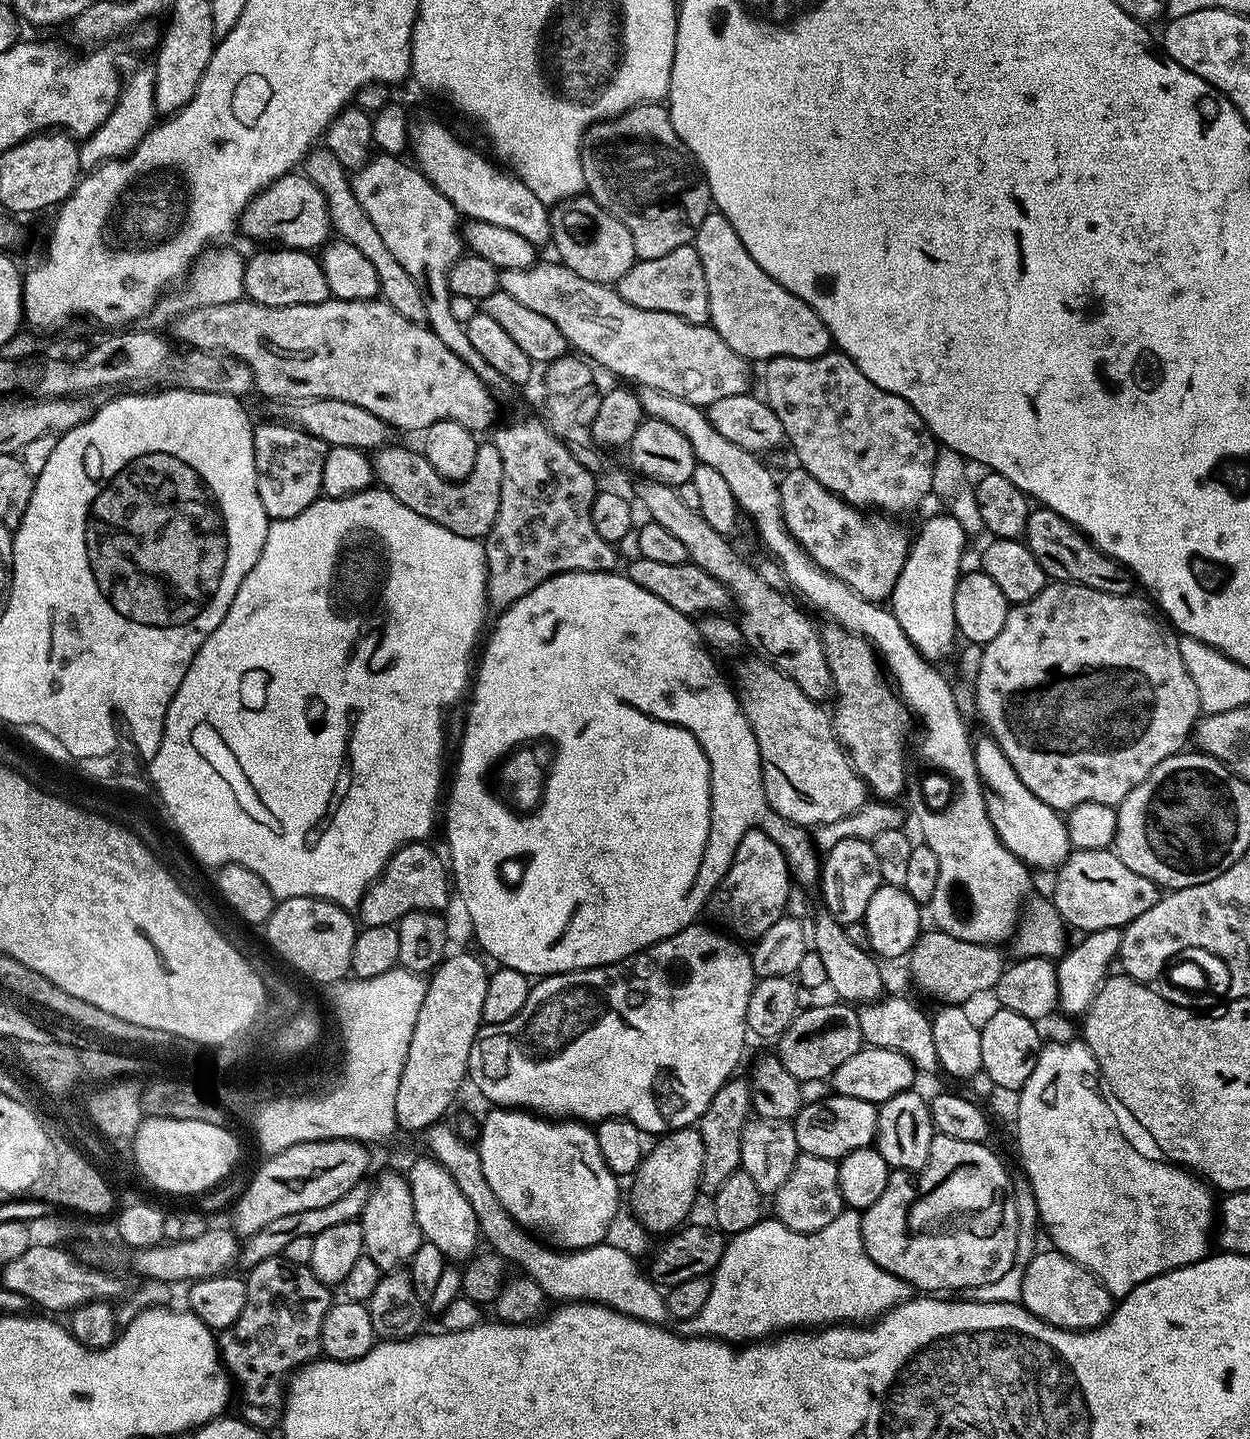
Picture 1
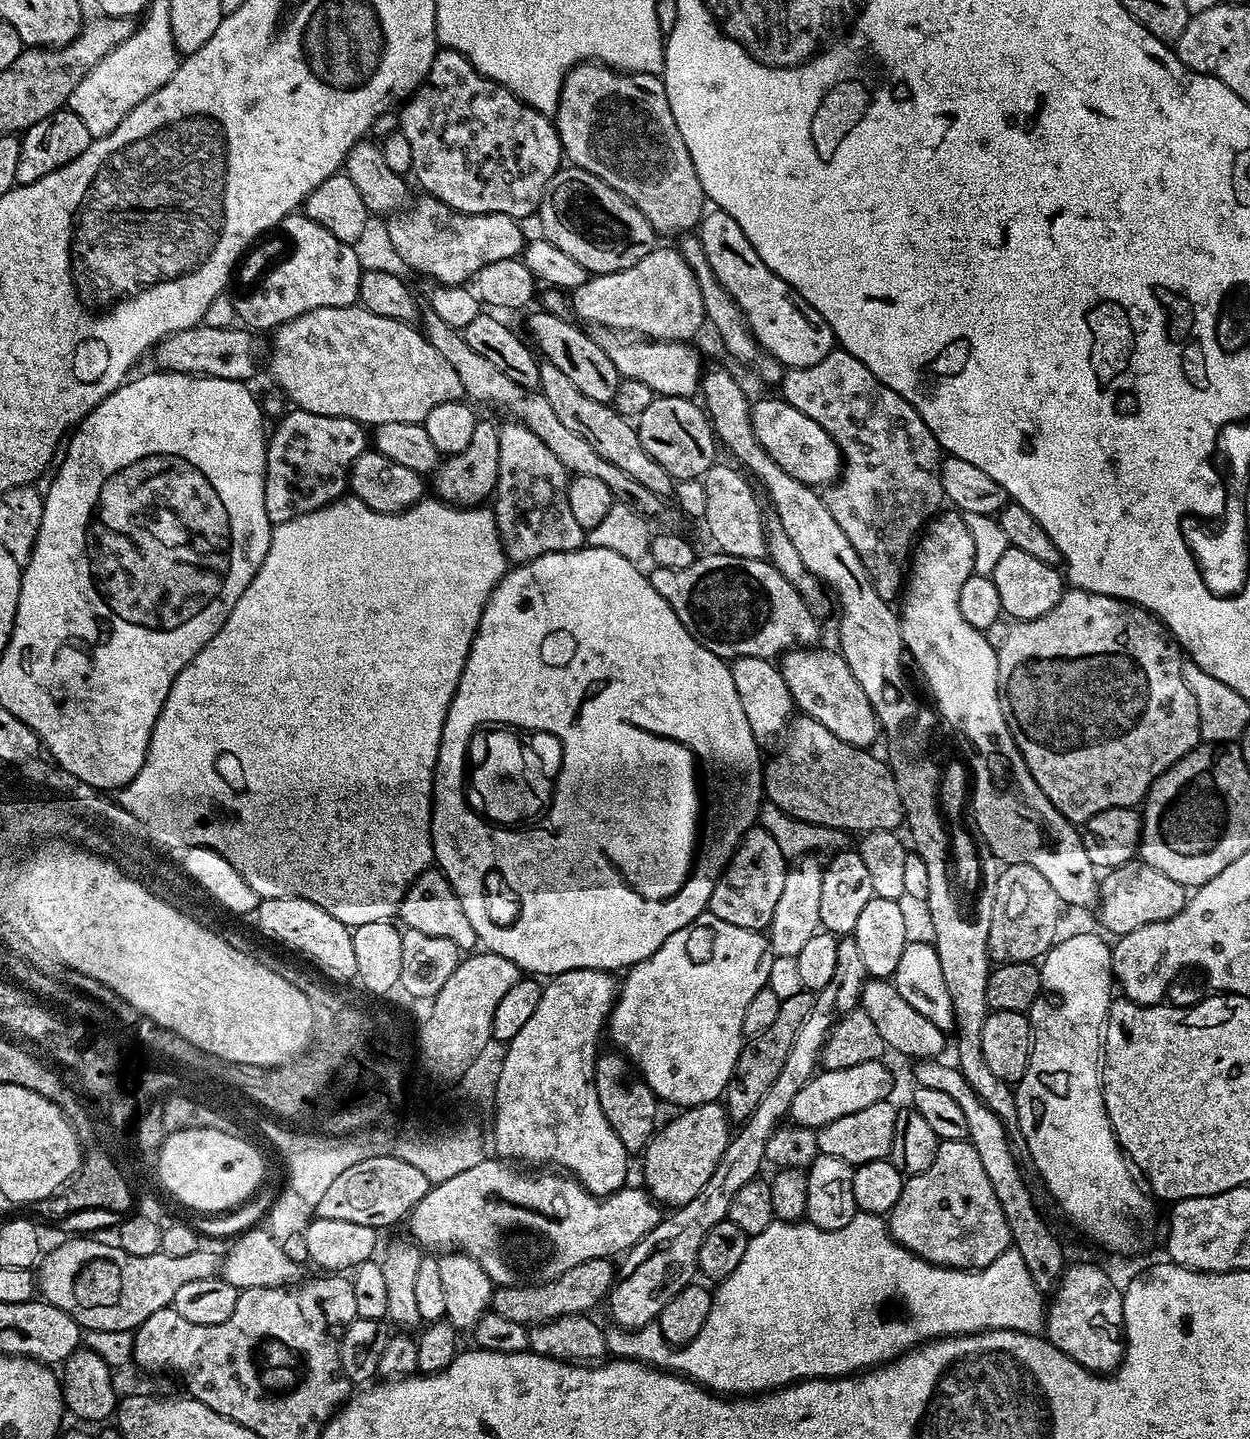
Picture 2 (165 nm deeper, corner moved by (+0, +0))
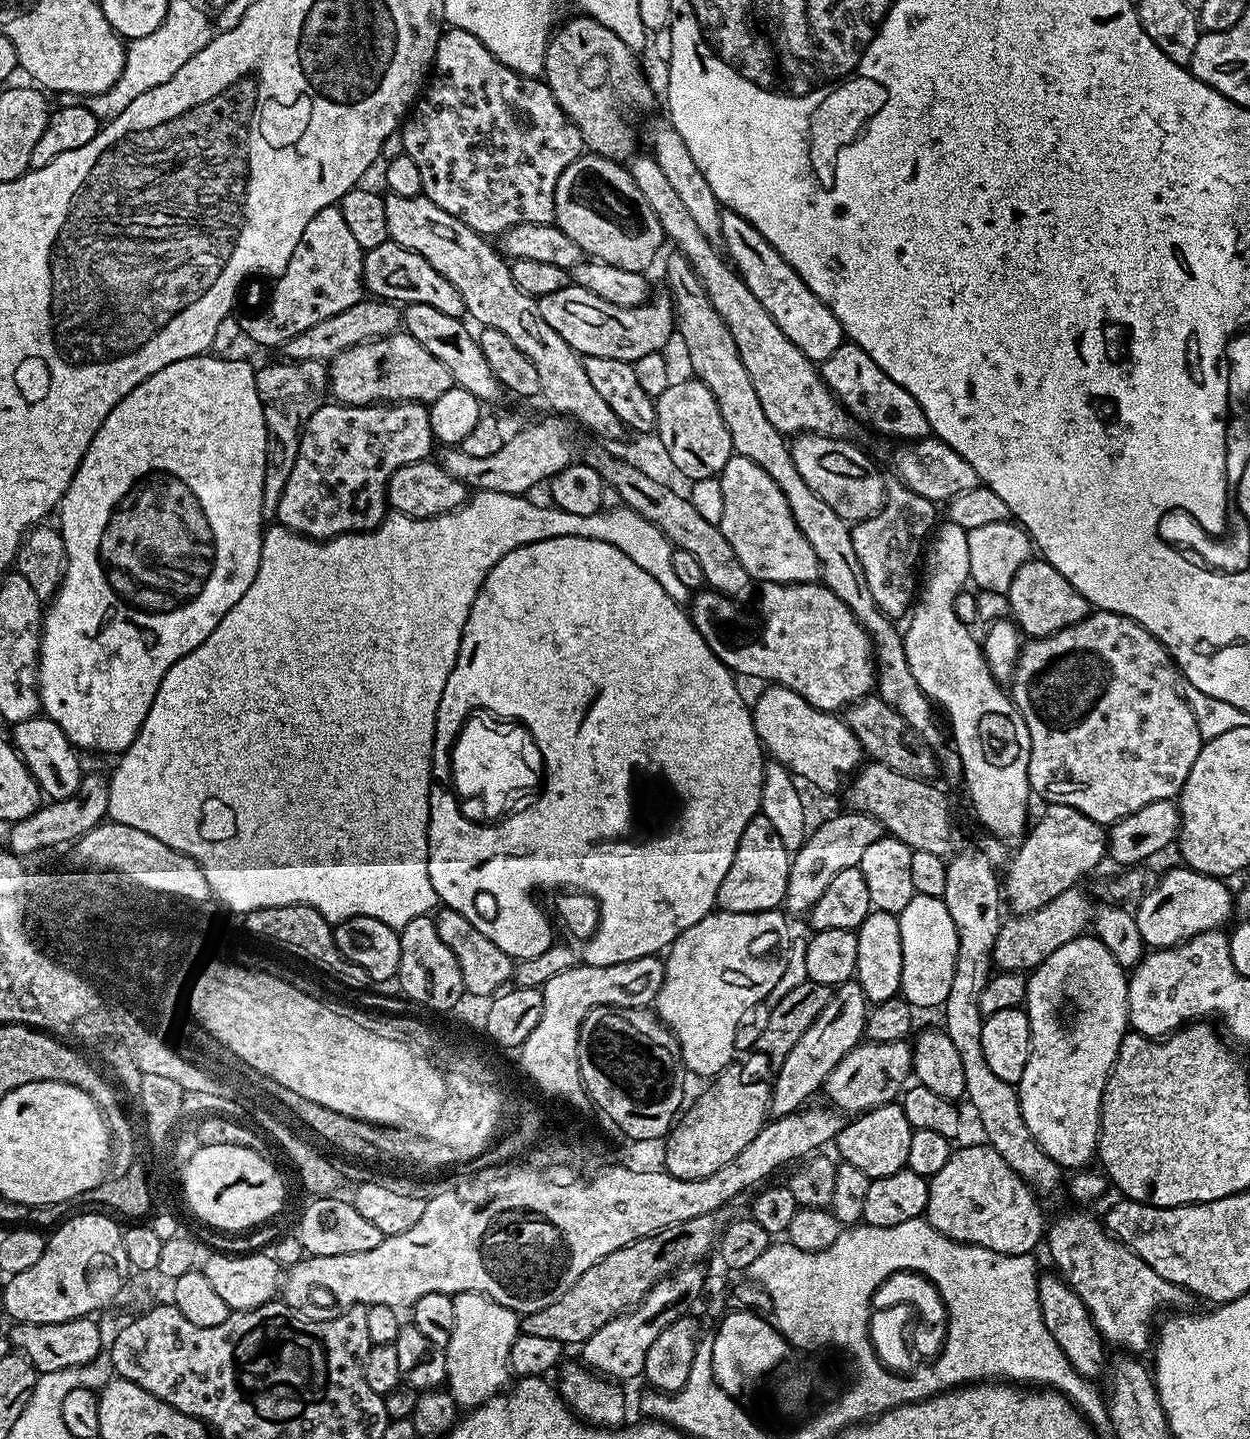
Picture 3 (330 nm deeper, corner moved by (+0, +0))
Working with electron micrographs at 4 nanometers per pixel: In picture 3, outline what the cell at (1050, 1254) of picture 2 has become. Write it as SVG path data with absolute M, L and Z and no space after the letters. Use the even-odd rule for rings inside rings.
M1052 1270L1040 1276L1038 1302L1042 1310L1042 1322L1046 1322L1046 1330L1050 1330L1054 1342L1062 1346L1062 1354L1070 1358L1072 1368L1078 1370L1078 1374L1085 1378L1103 1377L1106 1372L1106 1341L1094 1326L1090 1310L1086 1310L1086 1302L1082 1302L1082 1298L1074 1294L1074 1290L1065 1282L1063 1276Z

